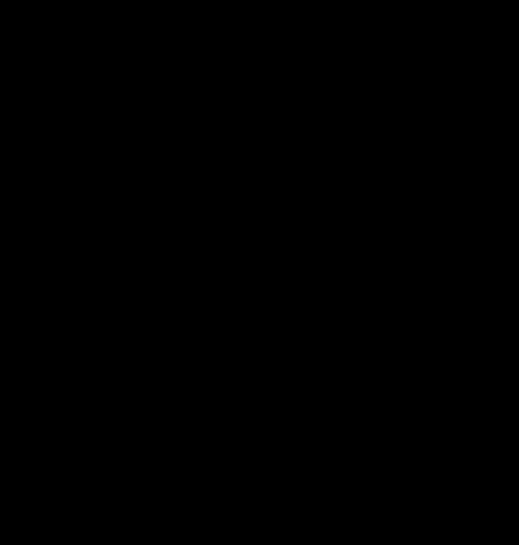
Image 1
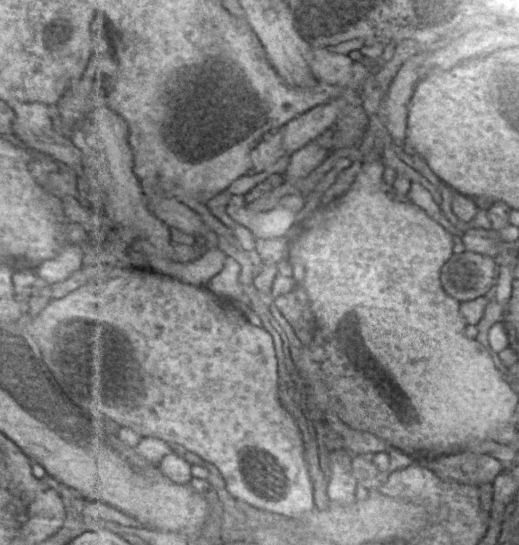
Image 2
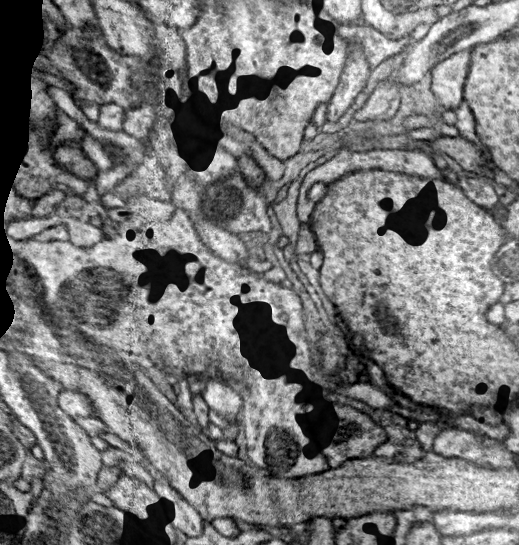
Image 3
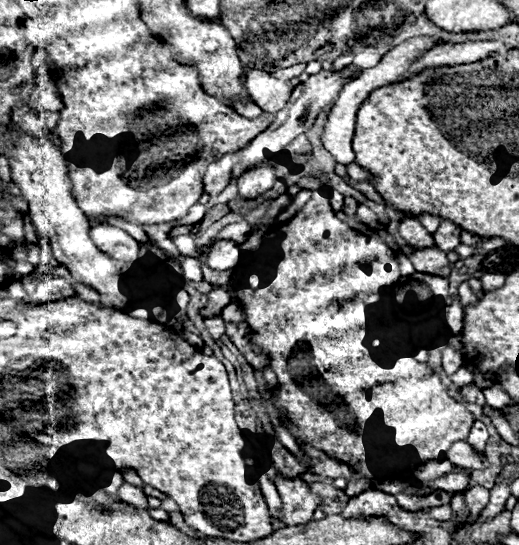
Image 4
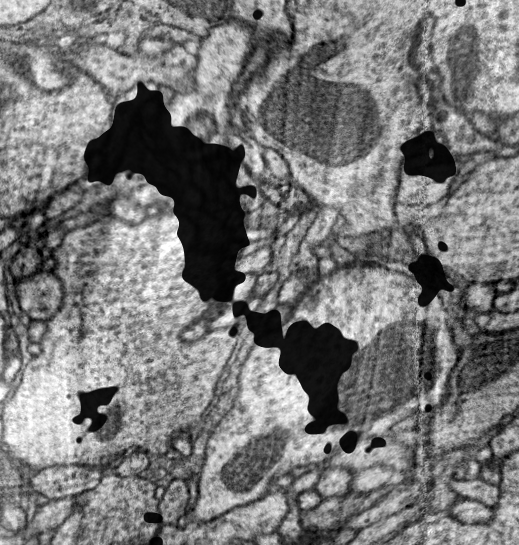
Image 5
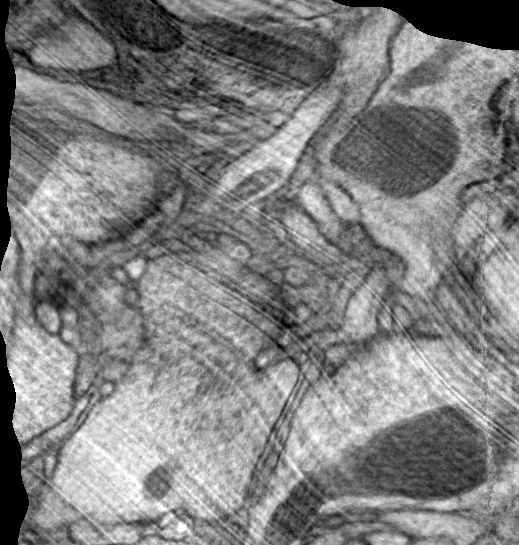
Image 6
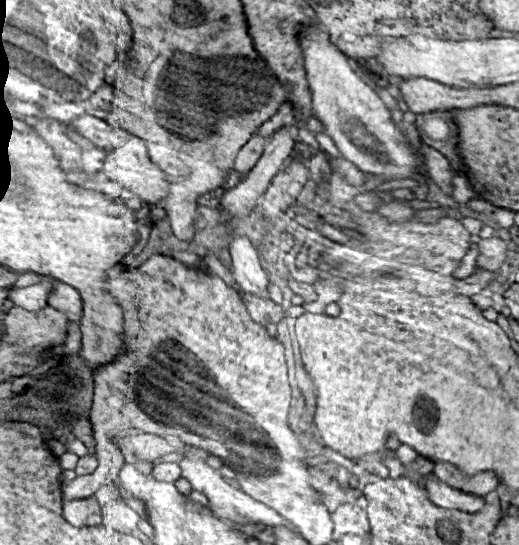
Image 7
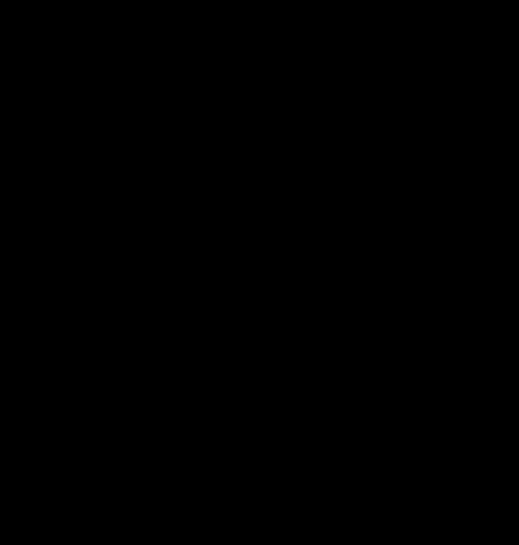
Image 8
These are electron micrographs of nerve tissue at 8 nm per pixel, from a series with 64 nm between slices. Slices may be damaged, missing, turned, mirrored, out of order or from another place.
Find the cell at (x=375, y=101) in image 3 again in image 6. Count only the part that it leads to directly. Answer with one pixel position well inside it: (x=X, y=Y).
(x=303, y=231)

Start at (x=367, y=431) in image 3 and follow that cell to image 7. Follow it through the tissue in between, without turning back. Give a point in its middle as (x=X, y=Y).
(x=350, y=518)

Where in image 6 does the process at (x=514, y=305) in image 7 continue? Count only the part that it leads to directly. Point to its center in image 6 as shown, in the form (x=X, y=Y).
(x=84, y=382)

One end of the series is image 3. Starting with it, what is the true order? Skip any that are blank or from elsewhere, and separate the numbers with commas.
3, 4, 2, 5, 6, 7

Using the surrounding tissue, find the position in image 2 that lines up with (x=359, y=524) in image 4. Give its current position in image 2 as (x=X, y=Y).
(x=400, y=500)

